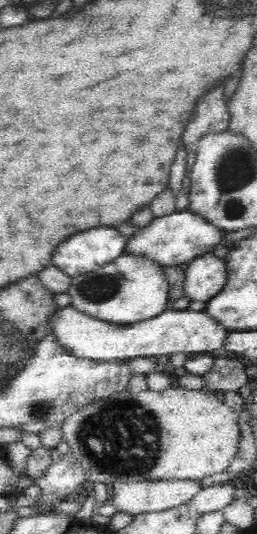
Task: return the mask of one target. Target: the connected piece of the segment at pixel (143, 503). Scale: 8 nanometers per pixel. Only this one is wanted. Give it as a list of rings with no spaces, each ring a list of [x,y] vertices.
[[[150,480],[110,485],[114,505],[130,515],[163,512],[189,504],[203,490],[199,480]]]

